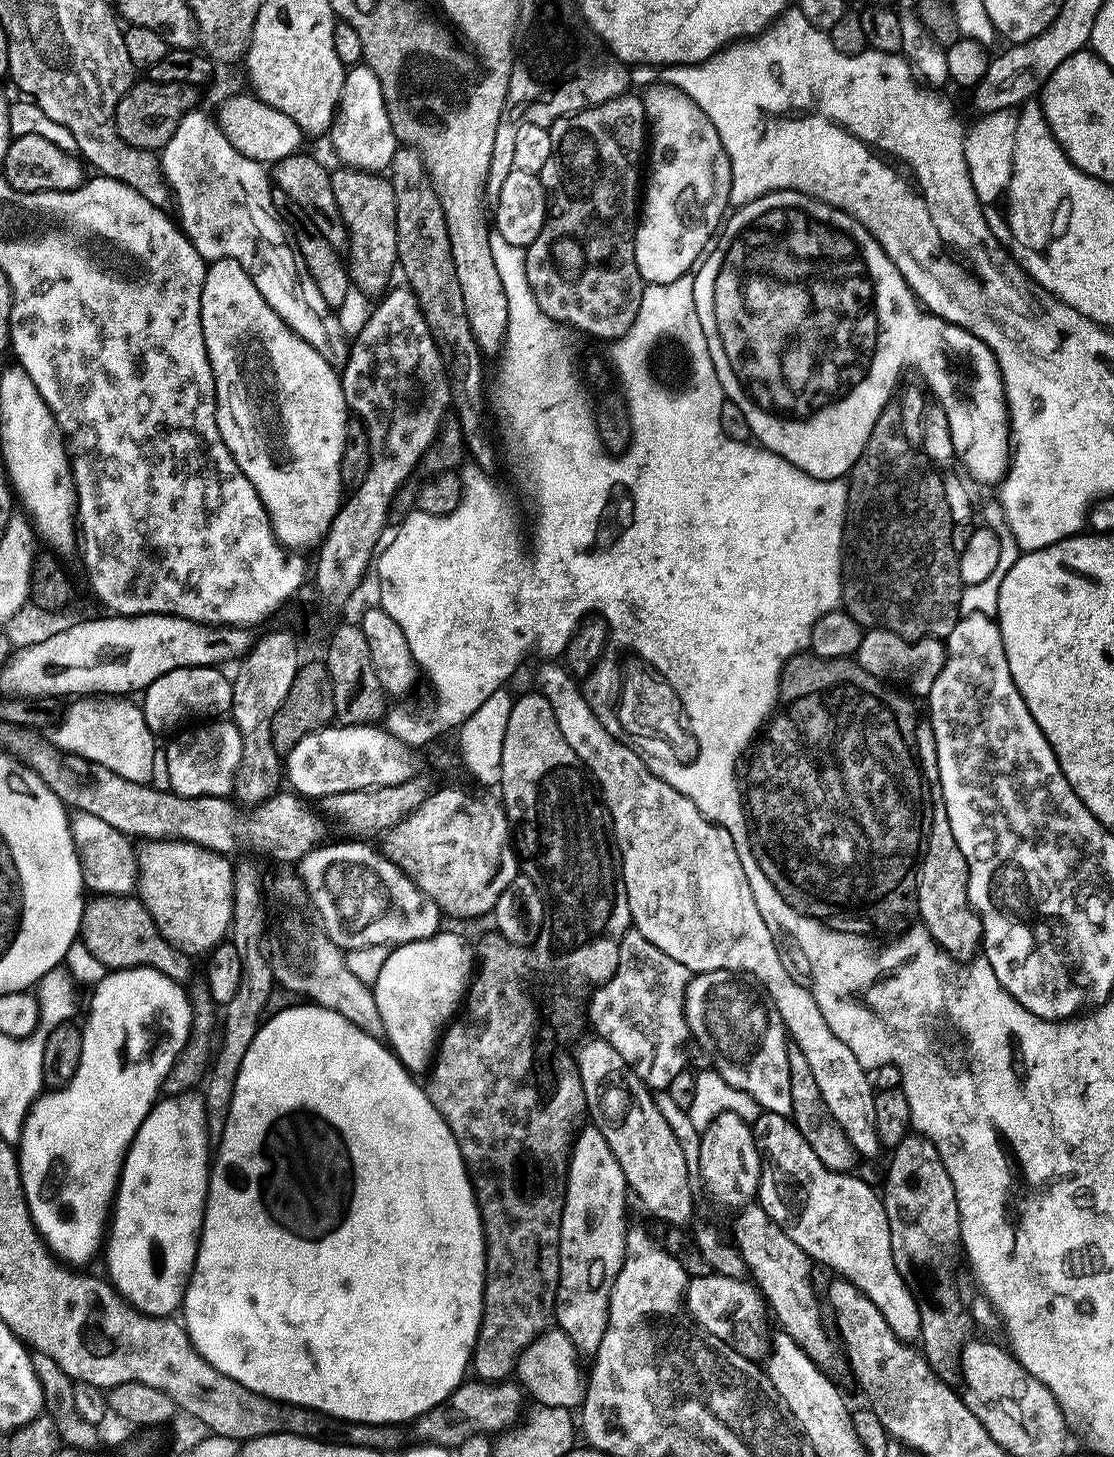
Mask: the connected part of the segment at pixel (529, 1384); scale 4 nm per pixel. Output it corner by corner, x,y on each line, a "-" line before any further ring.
559,1327
543,1332
520,1356
514,1373
515,1379
545,1408
576,1410
583,1405
586,1372
580,1369
581,1349

